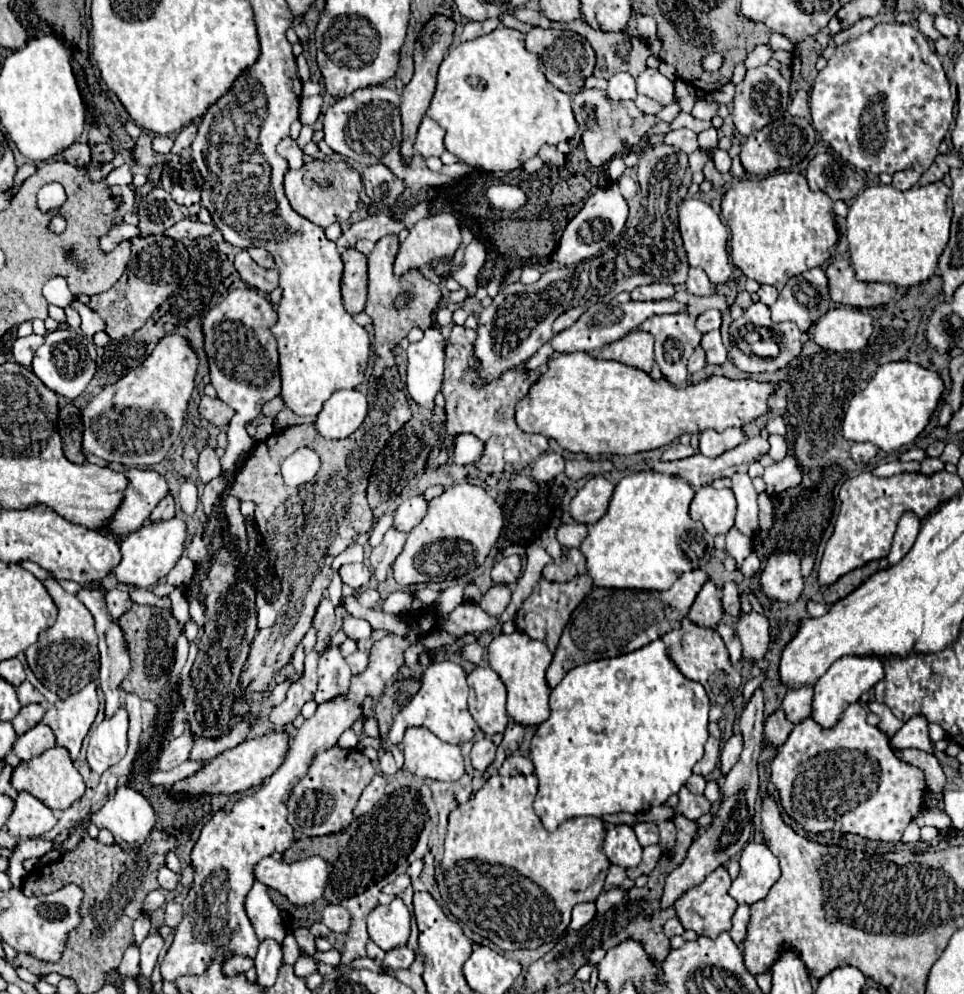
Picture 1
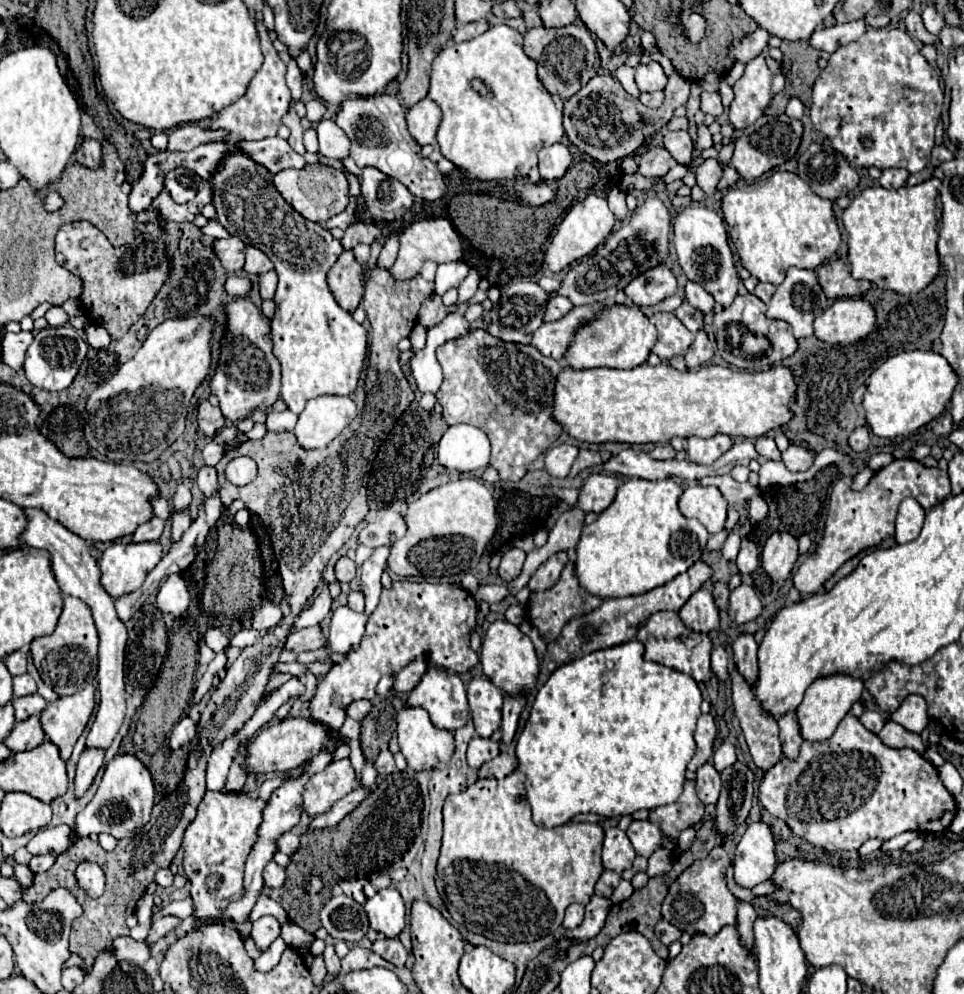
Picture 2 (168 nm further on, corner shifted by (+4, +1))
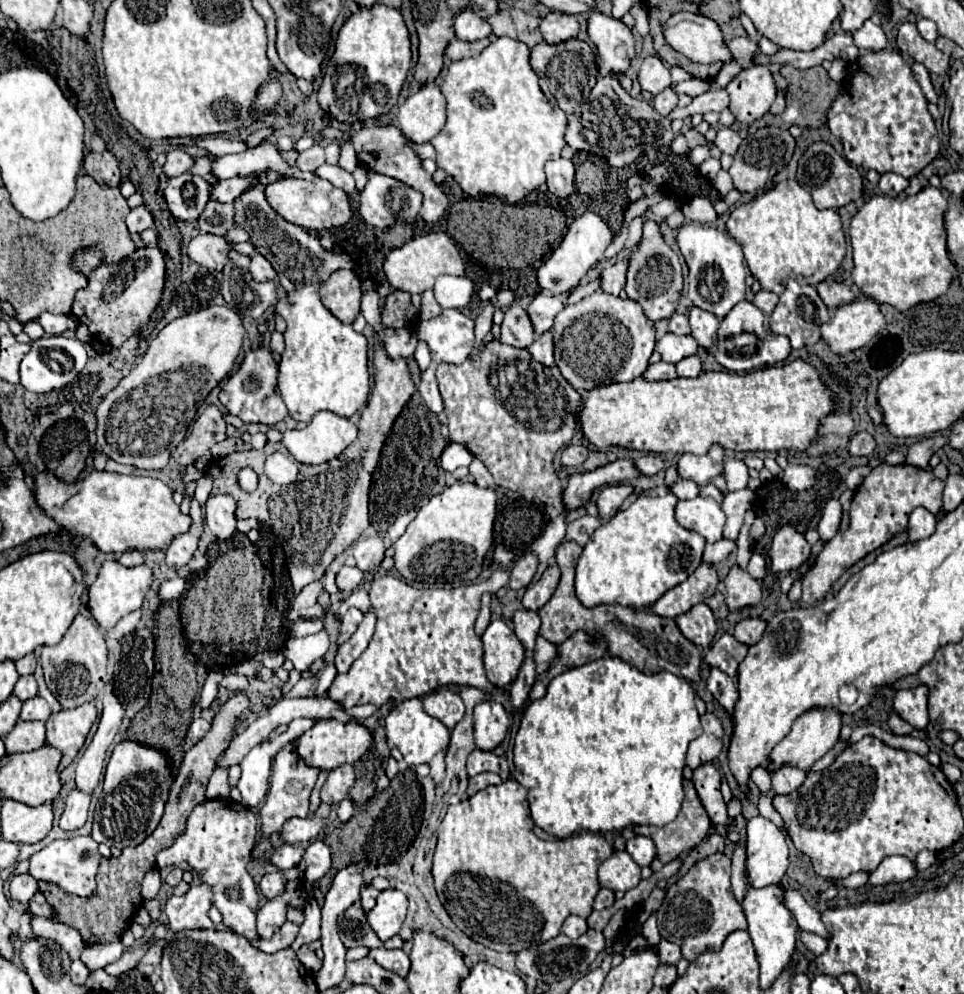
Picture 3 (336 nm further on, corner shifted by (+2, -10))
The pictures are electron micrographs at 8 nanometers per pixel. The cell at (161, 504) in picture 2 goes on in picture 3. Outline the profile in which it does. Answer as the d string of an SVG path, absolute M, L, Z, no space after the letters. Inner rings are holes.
M198 507L198 511L190 511L190 519L192 519L192 527L190 531L176 535L172 539L172 543L166 549L166 563L172 571L180 569L182 565L186 565L192 557L192 553L198 547L198 539L204 531L204 519L202 519L202 507Z

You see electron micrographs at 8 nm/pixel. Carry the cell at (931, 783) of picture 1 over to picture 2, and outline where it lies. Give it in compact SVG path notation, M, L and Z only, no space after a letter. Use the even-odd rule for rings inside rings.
M888 720L878 736L890 748L912 748L918 754L924 754L922 738L918 734L912 734L910 730L904 730L904 726L900 726L898 722Z

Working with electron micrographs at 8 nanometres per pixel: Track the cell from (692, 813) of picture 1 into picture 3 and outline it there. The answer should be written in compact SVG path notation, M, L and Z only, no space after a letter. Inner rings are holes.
M684 781L684 803L678 817L664 827L638 825L634 831L638 835L650 837L656 843L658 859L662 863L670 863L678 855L694 849L708 835L710 825L712 823L706 817L692 781Z

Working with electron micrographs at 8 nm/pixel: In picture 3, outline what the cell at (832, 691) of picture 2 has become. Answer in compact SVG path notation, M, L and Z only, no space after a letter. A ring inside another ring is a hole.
M824 707L824 709L808 709L806 713L802 713L796 721L792 731L772 749L770 753L770 769L778 769L778 765L794 765L800 769L810 769L820 757L824 757L834 743L840 737L840 729L842 729L842 715L832 709L832 707Z

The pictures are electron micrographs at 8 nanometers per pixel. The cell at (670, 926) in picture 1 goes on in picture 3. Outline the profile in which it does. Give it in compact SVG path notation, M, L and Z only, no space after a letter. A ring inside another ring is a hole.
M666 939L660 941L658 951L660 951L660 961L662 961L662 963L678 963L680 957L682 957L680 945L670 943L670 941L666 941Z

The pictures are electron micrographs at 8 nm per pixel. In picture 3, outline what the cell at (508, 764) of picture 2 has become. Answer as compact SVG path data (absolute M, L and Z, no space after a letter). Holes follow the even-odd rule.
M480 773L480 775L476 775L476 777L470 779L470 783L468 783L468 795L474 795L474 793L478 793L478 791L490 787L490 785L500 785L502 781L504 779L498 773Z

